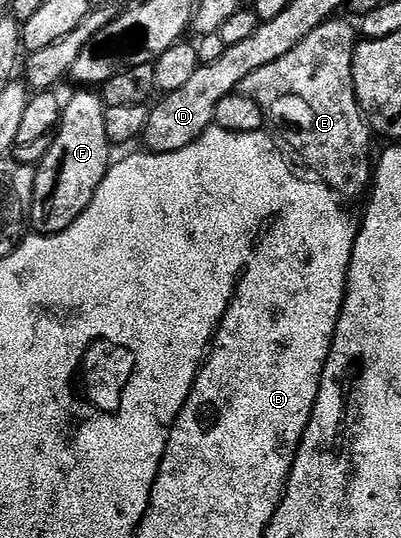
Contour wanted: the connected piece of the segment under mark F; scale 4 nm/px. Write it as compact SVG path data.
M88 88L77 91L69 102L67 99L63 103L60 125L54 131L53 144L45 158L35 167L30 226L32 222L31 229L38 234L57 234L70 228L70 224L74 224L74 220L86 212L90 200L94 200L94 192L98 192L98 184L102 184L110 165L103 97Z

